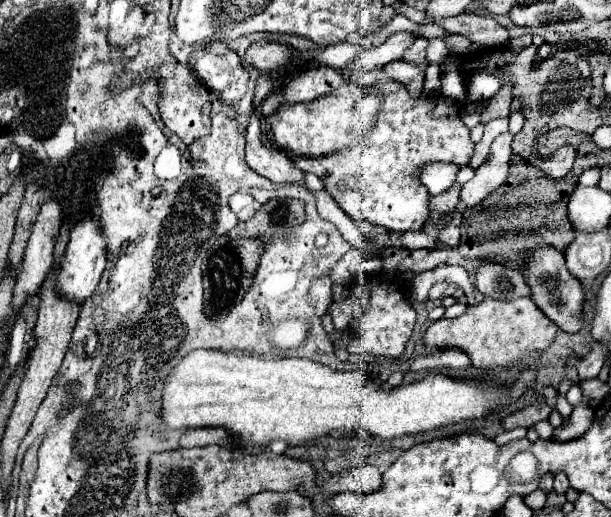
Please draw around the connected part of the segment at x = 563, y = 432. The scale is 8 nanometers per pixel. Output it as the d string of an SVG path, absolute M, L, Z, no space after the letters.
M580 404L574 408L572 416L566 420L566 424L558 426L552 434L552 440L558 440L558 442L570 442L570 440L576 440L580 436L584 436L584 432L592 426L592 420L594 420L594 412L588 404Z

